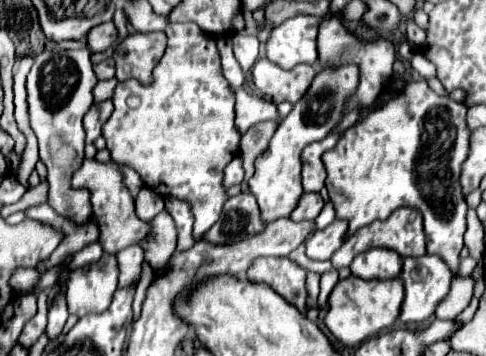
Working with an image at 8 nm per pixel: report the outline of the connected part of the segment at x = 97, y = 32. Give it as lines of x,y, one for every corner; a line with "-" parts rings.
107,21
107,23
93,27
87,35
87,43
89,43
91,51
105,51
115,41
117,41
117,27
115,27
113,21

